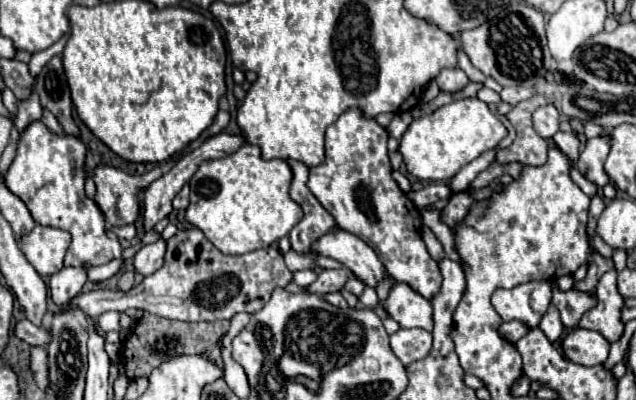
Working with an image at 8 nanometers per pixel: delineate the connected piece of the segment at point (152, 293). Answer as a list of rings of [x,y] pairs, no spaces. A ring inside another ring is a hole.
[[[189,228],[189,230],[179,230],[173,238],[167,240],[167,254],[165,254],[165,264],[163,268],[159,268],[155,274],[145,276],[145,280],[131,288],[129,292],[113,292],[113,290],[93,290],[87,294],[77,294],[63,310],[81,310],[85,312],[89,318],[97,318],[99,314],[107,312],[107,310],[117,310],[117,312],[125,312],[127,308],[141,308],[153,314],[159,314],[163,318],[171,318],[171,320],[183,320],[183,322],[213,322],[213,320],[231,320],[235,314],[239,312],[257,312],[261,310],[267,300],[271,298],[271,292],[275,286],[287,286],[289,282],[293,282],[293,274],[287,270],[285,262],[283,262],[283,254],[277,250],[277,246],[269,246],[269,248],[261,248],[243,256],[225,256],[221,254],[199,228]]]

